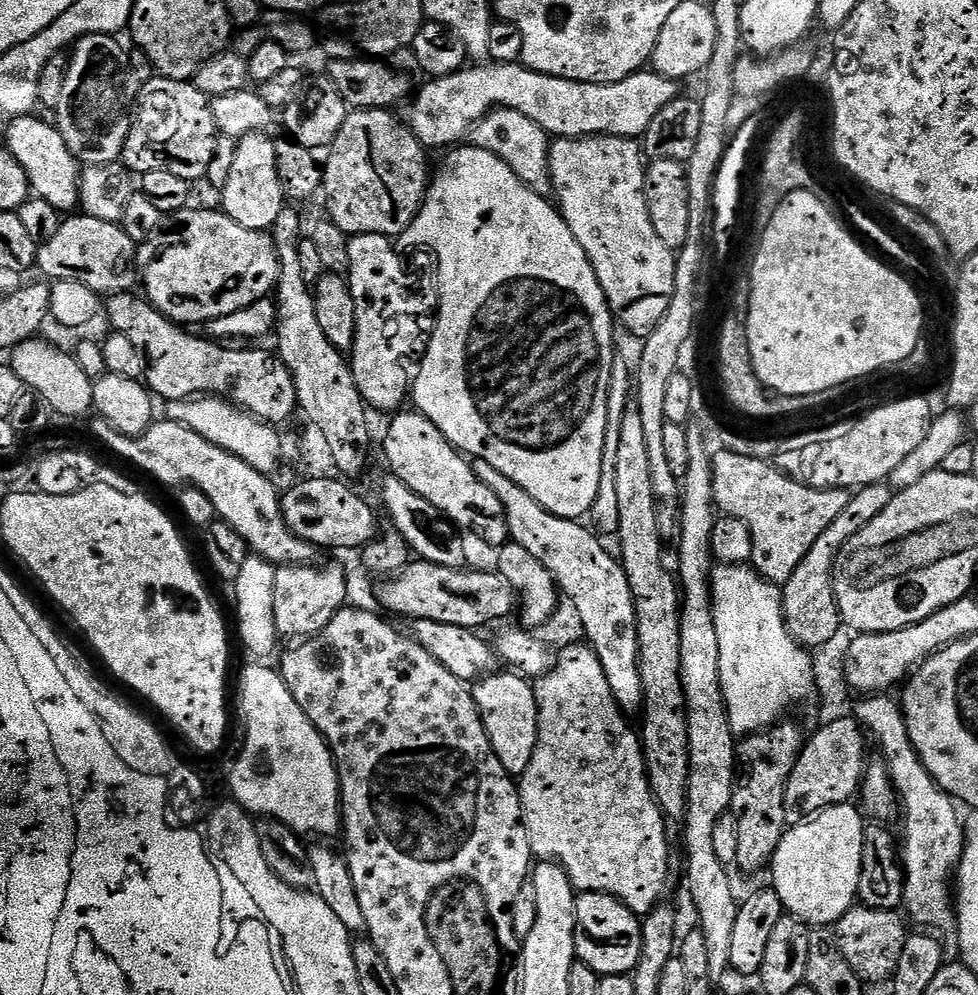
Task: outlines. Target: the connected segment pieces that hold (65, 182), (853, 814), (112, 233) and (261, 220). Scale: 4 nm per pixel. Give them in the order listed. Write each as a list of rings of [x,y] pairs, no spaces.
[[[35,117],[11,121],[7,125],[6,147],[12,157],[26,170],[28,187],[37,197],[44,199],[61,214],[68,214],[82,200],[82,168],[75,156],[70,154],[60,129],[51,123],[43,124]]]
[[[849,802],[835,804],[832,808],[823,808],[811,820],[805,820],[802,824],[793,824],[785,831],[782,842],[778,842],[778,850],[772,856],[770,884],[780,901],[784,903],[784,911],[787,915],[797,916],[809,926],[832,926],[842,918],[842,914],[853,908],[860,891],[865,827],[866,820],[861,809],[855,803]]]
[[[72,214],[61,223],[55,236],[39,245],[35,267],[38,272],[40,268],[42,275],[49,276],[49,278],[44,277],[49,281],[82,282],[82,286],[90,286],[90,290],[100,293],[101,297],[111,298],[131,293],[135,284],[137,287],[138,264],[136,268],[136,252],[138,252],[138,246],[126,235],[120,224],[102,222],[93,216]]]
[[[255,132],[244,136],[236,145],[234,166],[223,188],[224,202],[222,211],[238,226],[255,232],[271,230],[278,222],[278,214],[286,206],[284,187],[278,178],[276,161],[276,140],[271,135]]]

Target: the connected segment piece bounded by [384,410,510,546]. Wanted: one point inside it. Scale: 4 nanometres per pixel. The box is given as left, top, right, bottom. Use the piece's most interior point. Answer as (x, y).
(421, 457)

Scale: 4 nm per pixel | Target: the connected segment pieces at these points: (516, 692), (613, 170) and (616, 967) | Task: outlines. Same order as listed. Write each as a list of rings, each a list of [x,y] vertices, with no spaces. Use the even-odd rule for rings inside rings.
[[[500,670],[495,676],[486,676],[483,680],[475,681],[472,697],[480,711],[486,734],[490,738],[490,746],[494,754],[498,754],[498,762],[502,762],[509,776],[523,776],[526,766],[530,766],[530,758],[534,758],[534,746],[538,738],[535,687],[515,671]]]
[[[627,136],[556,138],[550,144],[548,176],[556,191],[554,203],[582,250],[586,250],[613,317],[640,337],[647,337],[662,322],[676,290],[676,252],[658,238],[654,222],[650,222],[644,193],[645,171],[646,157],[641,145]]]
[[[582,892],[576,898],[576,958],[599,976],[635,972],[642,954],[642,920],[618,898],[601,892]]]

